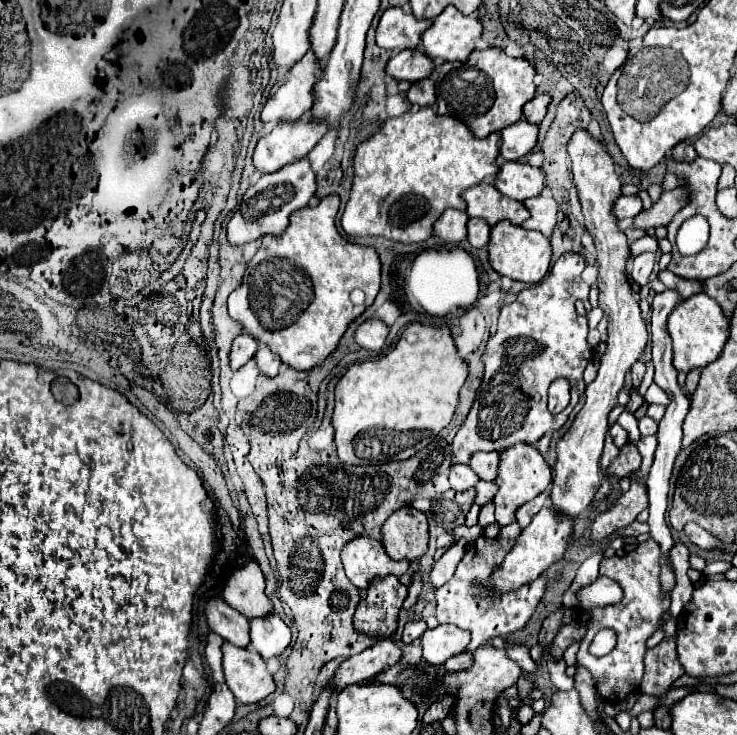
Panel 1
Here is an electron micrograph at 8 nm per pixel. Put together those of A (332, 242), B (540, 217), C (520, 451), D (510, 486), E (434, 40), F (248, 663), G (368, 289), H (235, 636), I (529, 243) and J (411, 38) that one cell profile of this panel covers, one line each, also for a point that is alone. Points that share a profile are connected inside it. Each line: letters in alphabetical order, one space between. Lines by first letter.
A G
B
C D
E
F
H
I
J

